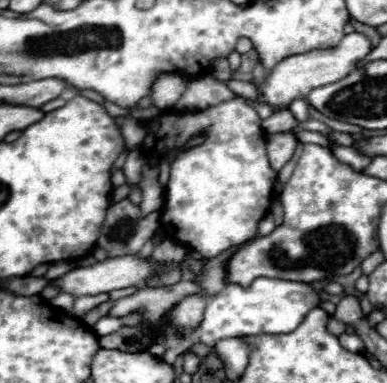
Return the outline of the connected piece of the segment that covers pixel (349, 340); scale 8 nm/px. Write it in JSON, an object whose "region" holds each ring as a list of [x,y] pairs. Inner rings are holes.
{"region":[[[344,332],[339,336],[339,341],[345,349],[351,352],[362,352],[364,351],[364,344],[361,338],[356,333],[346,333]]]}

